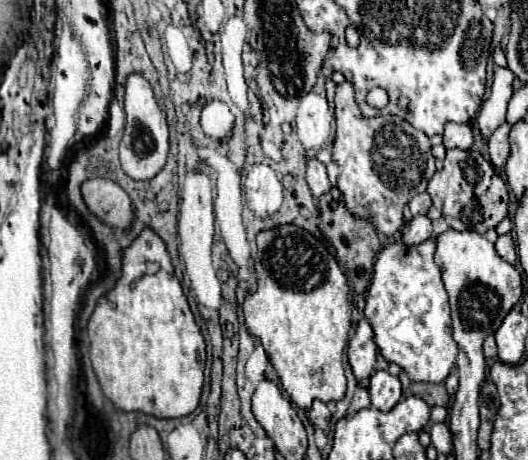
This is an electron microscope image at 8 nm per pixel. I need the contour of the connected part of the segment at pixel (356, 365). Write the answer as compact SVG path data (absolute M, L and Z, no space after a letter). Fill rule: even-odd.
M363 318L359 320L355 336L351 338L347 348L347 358L357 382L365 382L373 374L375 356L377 356L377 346L373 342L373 330L367 318Z

